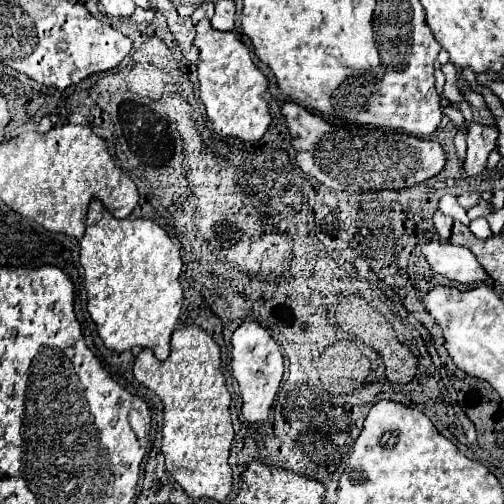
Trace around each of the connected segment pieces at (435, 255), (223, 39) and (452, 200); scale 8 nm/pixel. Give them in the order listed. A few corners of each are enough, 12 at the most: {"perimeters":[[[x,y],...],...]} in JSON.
{"perimeters":[[[429,242],[433,272],[475,286],[491,280],[465,246]],[[197,24],[199,98],[221,136],[259,142],[269,80],[233,32]],[[453,194],[439,200],[439,210],[461,224],[469,224],[467,212]]]}

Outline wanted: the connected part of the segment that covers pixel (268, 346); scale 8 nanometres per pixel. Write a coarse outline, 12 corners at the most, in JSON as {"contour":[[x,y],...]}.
{"contour":[[257,322],[233,332],[233,376],[251,424],[283,378],[279,344]]}

